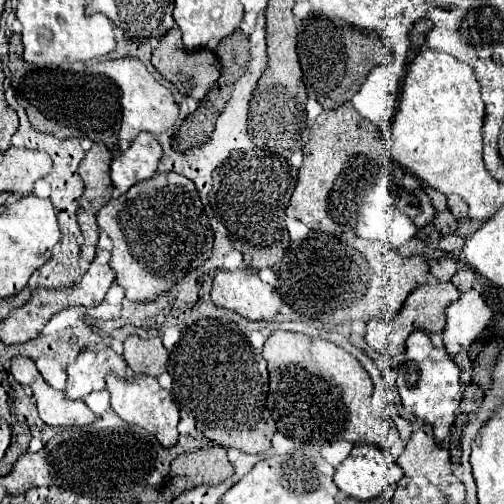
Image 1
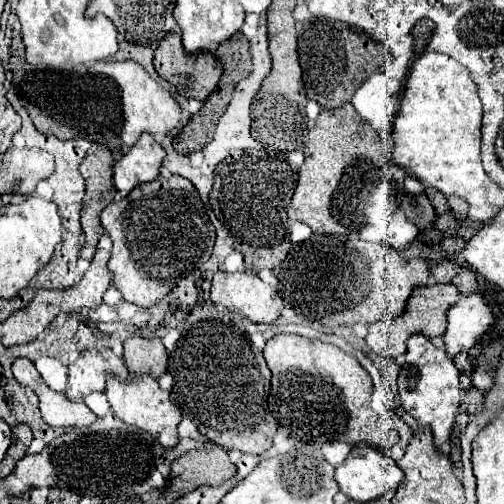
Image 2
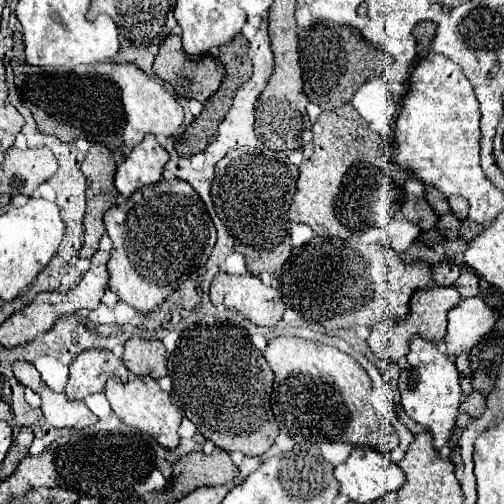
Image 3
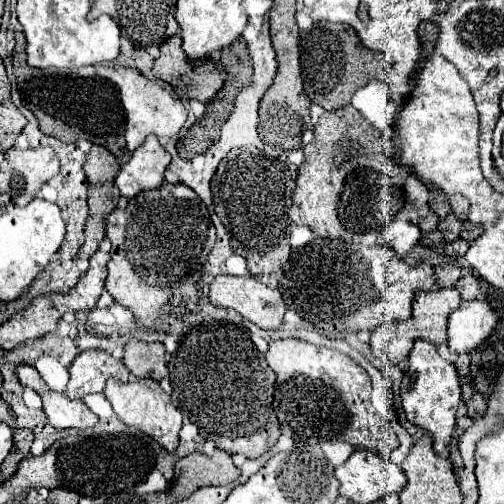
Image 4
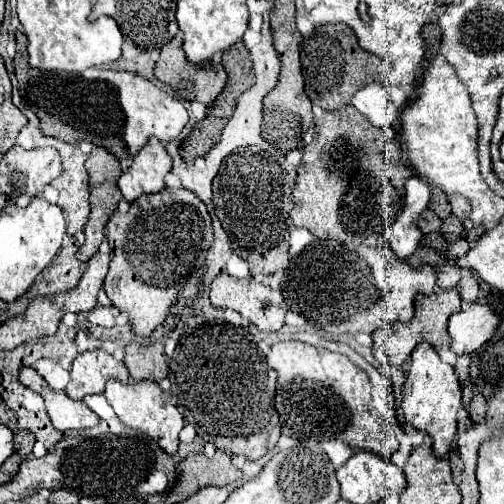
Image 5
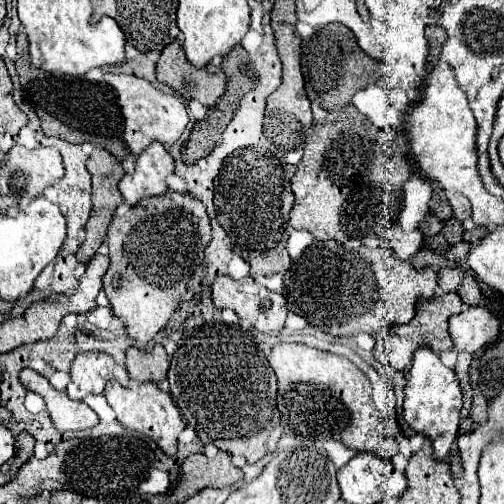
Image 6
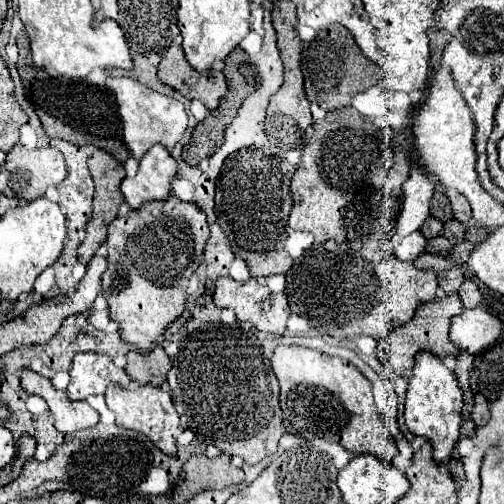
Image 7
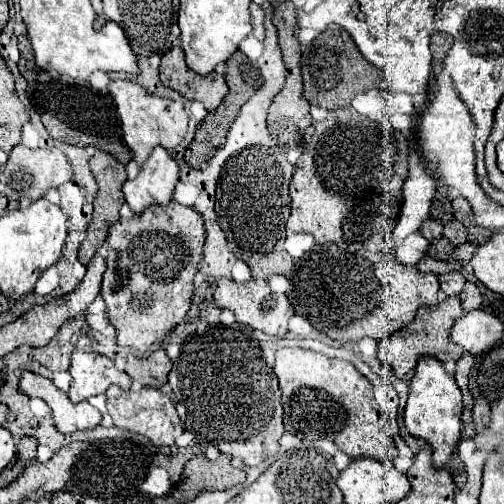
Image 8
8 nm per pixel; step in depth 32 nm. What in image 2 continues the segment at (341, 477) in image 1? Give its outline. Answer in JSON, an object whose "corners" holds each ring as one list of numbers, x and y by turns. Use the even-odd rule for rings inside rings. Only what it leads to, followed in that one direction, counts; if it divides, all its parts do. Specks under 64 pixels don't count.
{"corners":[[354,446,350,456,336,468,334,478,340,486,340,492,356,502,370,502,390,490,396,490,404,480,404,472,396,466,396,462,372,446]]}

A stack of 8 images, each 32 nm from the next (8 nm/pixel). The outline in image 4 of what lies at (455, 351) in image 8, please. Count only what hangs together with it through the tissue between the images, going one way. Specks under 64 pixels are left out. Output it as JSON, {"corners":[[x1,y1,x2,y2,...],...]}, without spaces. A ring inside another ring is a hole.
{"corners":[[440,288,440,290,434,290,434,292,418,292,414,296,414,302,412,302,412,318,406,320,406,322,388,322,388,324,382,324,378,326,374,332,372,332,372,350,374,350,374,356,380,358,382,362,390,362,390,364,400,364,404,358,408,358,412,346,414,346,414,340,426,340,426,342,432,342,432,344,446,344,448,342,448,334,446,334,446,320,448,320,448,314,452,310,456,310,460,306,460,294,456,288]]}

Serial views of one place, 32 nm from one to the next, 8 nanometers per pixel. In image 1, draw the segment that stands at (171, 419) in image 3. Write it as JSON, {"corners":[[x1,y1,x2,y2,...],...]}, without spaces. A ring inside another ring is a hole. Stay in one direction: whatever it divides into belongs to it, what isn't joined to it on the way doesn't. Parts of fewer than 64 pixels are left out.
{"corners":[[110,374,106,378,106,390,110,392,110,404,114,408,114,412,128,424,140,426,144,430,148,430,152,436,158,438,158,442,164,448,170,448,178,442,178,422,180,422,180,414,176,404,172,402,172,394,164,388,160,388,158,380,146,374,134,374,130,378,118,378,114,374]]}

